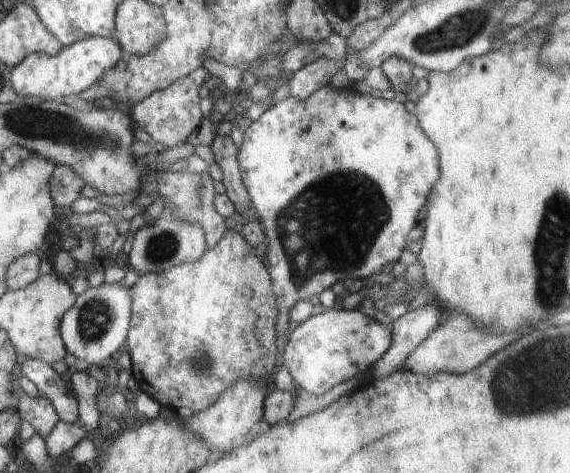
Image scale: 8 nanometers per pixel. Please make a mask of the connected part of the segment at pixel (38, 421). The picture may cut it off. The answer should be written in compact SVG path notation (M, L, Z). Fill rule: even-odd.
M25 393L20 396L18 414L21 420L31 423L34 430L44 438L60 420L53 404L47 398L31 397Z

